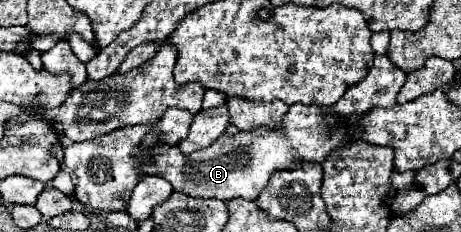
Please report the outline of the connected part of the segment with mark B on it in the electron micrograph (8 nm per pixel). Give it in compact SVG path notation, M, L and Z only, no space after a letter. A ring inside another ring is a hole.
M386 54L374 56L374 64L368 68L368 74L350 86L344 96L332 106L318 104L292 104L282 118L282 124L276 128L254 128L242 130L236 136L222 134L212 146L202 148L190 156L182 156L178 146L158 144L154 134L144 138L144 146L154 146L154 164L144 166L142 172L150 176L166 178L176 192L194 196L194 198L244 198L256 200L270 176L278 170L298 168L304 162L322 164L326 156L344 146L350 140L356 140L362 132L360 118L364 118L372 108L392 108L396 106L396 94L406 80L406 72L396 68ZM332 114L336 124L328 128L326 116Z

